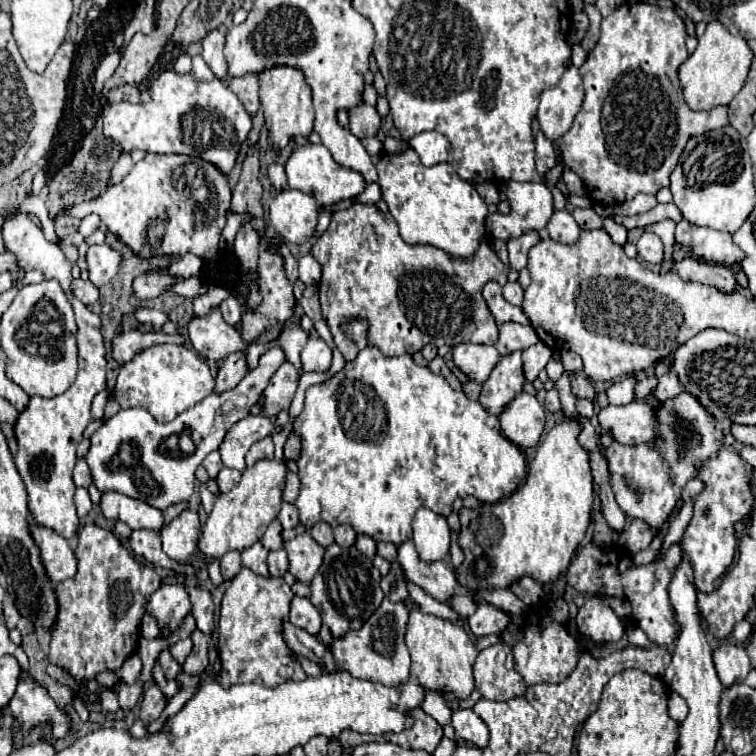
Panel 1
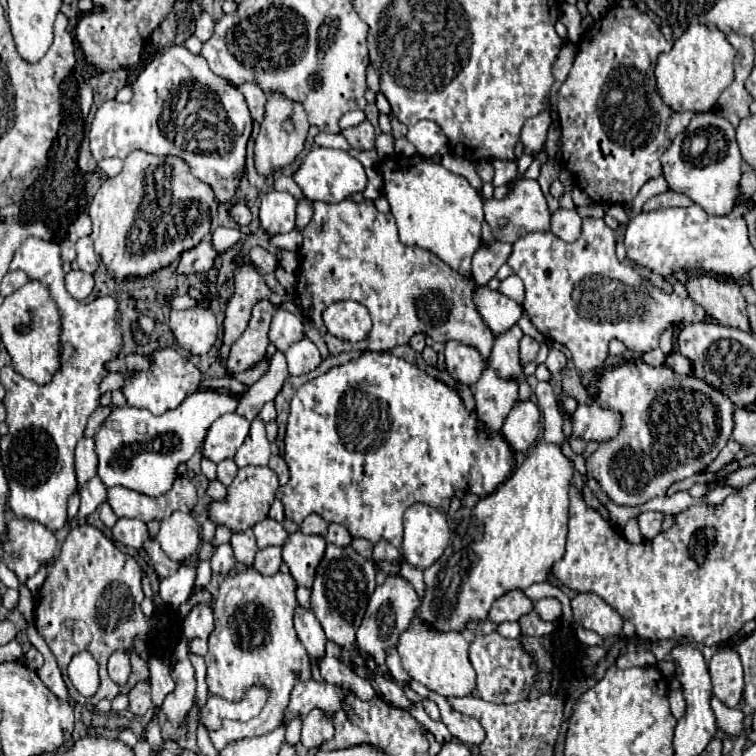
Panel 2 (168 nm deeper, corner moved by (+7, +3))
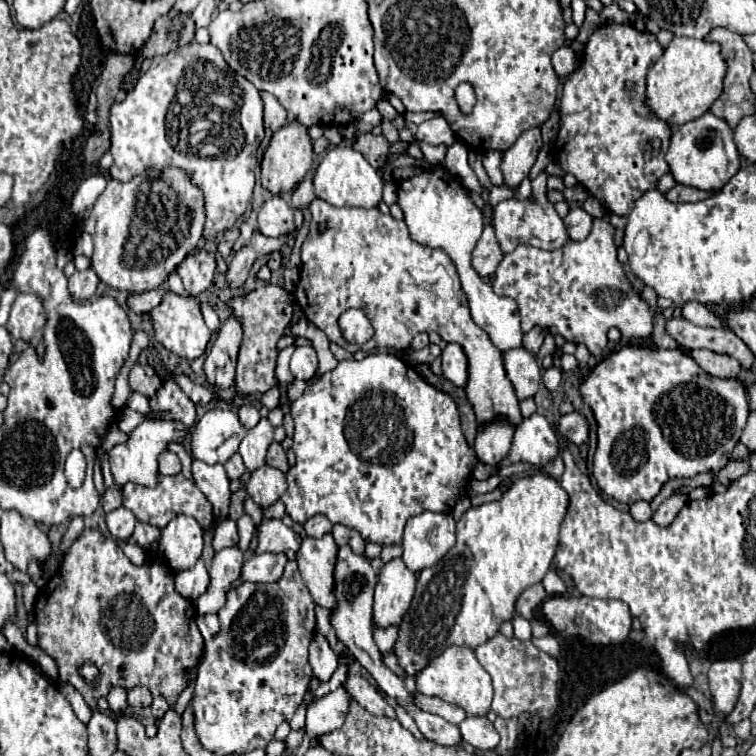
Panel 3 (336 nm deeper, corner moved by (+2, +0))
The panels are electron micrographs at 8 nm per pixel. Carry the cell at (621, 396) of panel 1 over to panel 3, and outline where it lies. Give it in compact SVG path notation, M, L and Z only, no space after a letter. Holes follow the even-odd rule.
M624 345L622 349L614 351L606 359L602 359L590 371L590 375L580 385L580 395L582 395L584 403L590 405L592 413L594 413L594 419L596 419L596 425L598 425L598 449L596 449L594 463L592 463L594 465L592 475L596 477L598 487L606 495L610 495L616 501L626 503L626 505L632 505L632 503L636 503L640 499L652 501L652 497L662 489L662 485L668 479L694 477L694 475L704 473L704 471L720 471L730 461L732 449L738 443L738 439L742 435L742 429L746 425L748 413L750 413L748 411L748 393L746 393L744 385L738 379L720 379L720 377L712 377L712 375L704 373L704 369L700 369L700 365L688 353L682 353L682 349L658 349L658 347L644 347L644 345Z

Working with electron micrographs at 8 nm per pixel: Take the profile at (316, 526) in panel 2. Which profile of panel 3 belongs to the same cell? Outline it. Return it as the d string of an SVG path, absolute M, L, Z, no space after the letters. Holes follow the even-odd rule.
M314 515L304 523L304 529L308 537L322 537L332 531L332 523L326 519L326 515Z

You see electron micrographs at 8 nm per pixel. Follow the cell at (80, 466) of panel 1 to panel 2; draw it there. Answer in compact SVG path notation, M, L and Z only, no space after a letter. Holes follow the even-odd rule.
M81 438L75 450L75 472L77 482L83 486L87 480L91 480L97 474L97 454L93 438Z

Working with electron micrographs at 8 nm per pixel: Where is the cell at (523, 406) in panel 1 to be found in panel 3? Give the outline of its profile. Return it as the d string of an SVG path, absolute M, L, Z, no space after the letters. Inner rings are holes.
M534 413L532 417L524 419L516 427L508 459L512 463L522 461L522 463L530 463L530 465L534 465L538 469L544 469L560 453L562 453L560 437L548 425L544 415Z

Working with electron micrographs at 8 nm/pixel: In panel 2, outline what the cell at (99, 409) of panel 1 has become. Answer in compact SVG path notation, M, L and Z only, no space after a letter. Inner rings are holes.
M115 372L115 374L107 374L99 386L101 394L105 392L113 392L113 390L121 390L125 384L125 372Z

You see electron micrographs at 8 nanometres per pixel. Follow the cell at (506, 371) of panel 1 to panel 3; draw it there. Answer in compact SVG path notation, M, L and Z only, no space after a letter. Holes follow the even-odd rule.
M496 419L490 425L478 429L474 451L484 465L498 467L500 461L508 455L512 443L514 427L506 419Z

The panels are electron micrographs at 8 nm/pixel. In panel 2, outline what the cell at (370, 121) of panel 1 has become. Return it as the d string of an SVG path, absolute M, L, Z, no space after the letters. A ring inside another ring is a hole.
M363 120L359 126L347 128L341 134L347 138L351 148L355 148L355 150L371 150L373 148L375 134L373 134L373 126L369 120Z

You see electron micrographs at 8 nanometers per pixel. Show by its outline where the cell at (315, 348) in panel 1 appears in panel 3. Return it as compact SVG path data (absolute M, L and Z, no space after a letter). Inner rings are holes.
M306 345L306 347L296 347L296 351L292 353L290 359L290 373L294 375L294 379L302 379L308 381L314 377L318 369L318 357L314 347Z

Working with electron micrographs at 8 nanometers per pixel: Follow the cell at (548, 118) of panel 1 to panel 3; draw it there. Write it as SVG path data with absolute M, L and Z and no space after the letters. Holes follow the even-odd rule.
M530 129L524 131L516 143L504 151L502 155L502 175L504 175L504 185L510 189L518 189L522 179L528 177L530 167L536 161L536 155L542 147L542 137L540 137L540 129Z

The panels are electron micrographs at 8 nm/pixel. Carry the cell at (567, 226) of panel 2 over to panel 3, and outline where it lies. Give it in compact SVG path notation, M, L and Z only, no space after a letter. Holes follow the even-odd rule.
M582 207L572 209L572 211L566 215L566 219L564 219L566 229L568 229L568 233L570 233L570 239L572 239L572 241L582 241L582 239L586 239L586 237L590 235L592 221L594 221L594 219L592 219Z

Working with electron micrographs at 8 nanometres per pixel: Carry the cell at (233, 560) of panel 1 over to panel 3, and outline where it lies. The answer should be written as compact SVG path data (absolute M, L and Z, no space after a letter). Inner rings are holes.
M238 545L226 547L214 555L214 561L210 565L208 591L200 595L196 601L198 615L216 613L226 603L226 595L232 589L232 583L240 579L242 563L244 563L244 553L238 549Z

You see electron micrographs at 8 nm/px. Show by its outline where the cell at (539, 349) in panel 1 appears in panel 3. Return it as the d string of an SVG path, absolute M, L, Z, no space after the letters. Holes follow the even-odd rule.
M536 325L530 333L524 335L524 349L528 349L530 353L538 353L538 349L540 349L540 345L542 345L546 333L548 333L548 329Z

